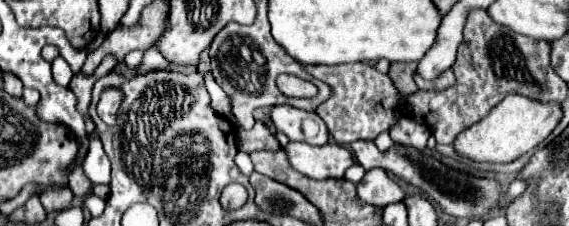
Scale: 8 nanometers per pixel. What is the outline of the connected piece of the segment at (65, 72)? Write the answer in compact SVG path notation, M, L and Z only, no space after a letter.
M57 56L55 58L55 82L57 84L69 84L73 78L73 70L69 68L69 64L65 62L65 58Z

